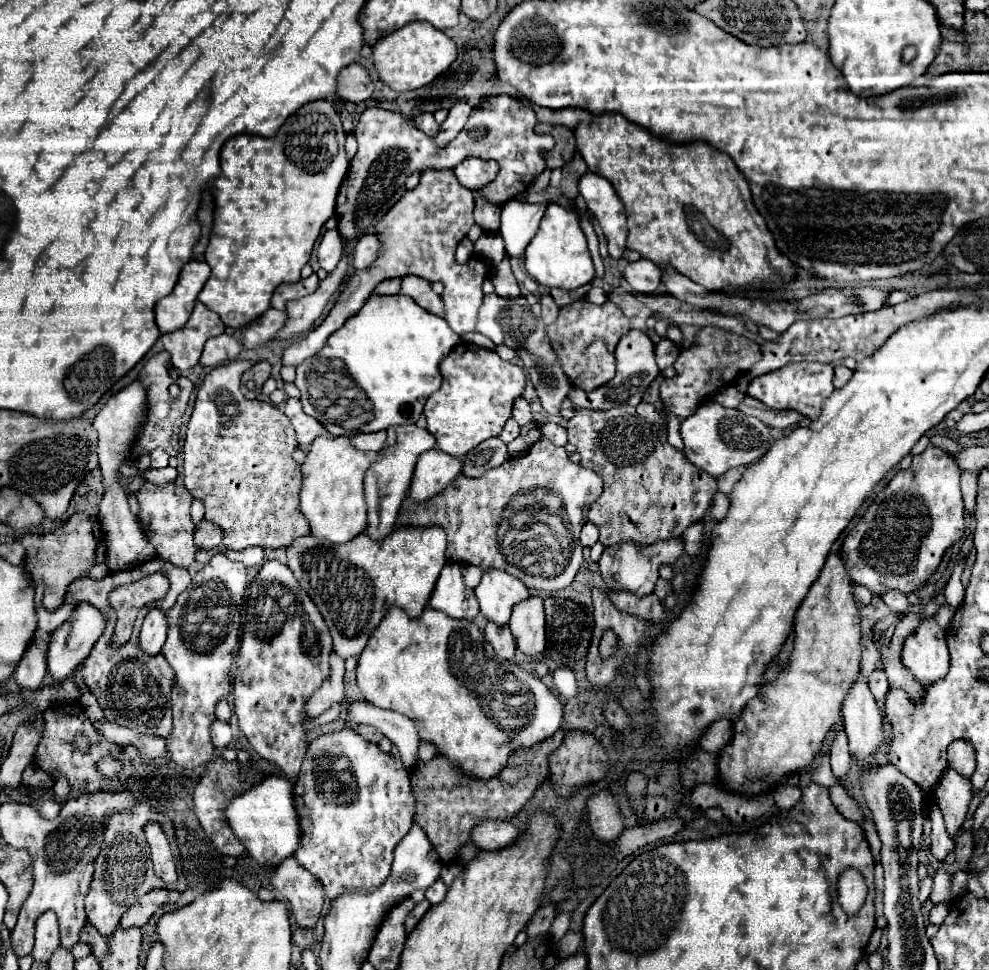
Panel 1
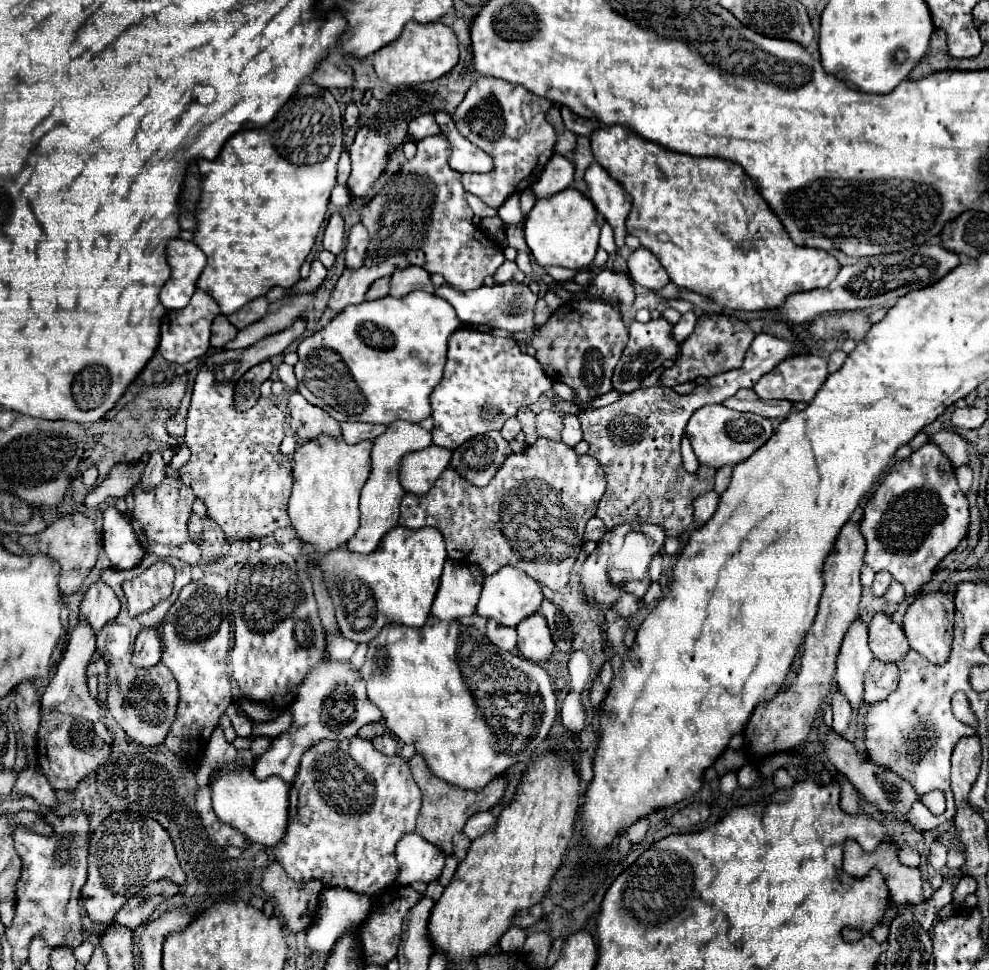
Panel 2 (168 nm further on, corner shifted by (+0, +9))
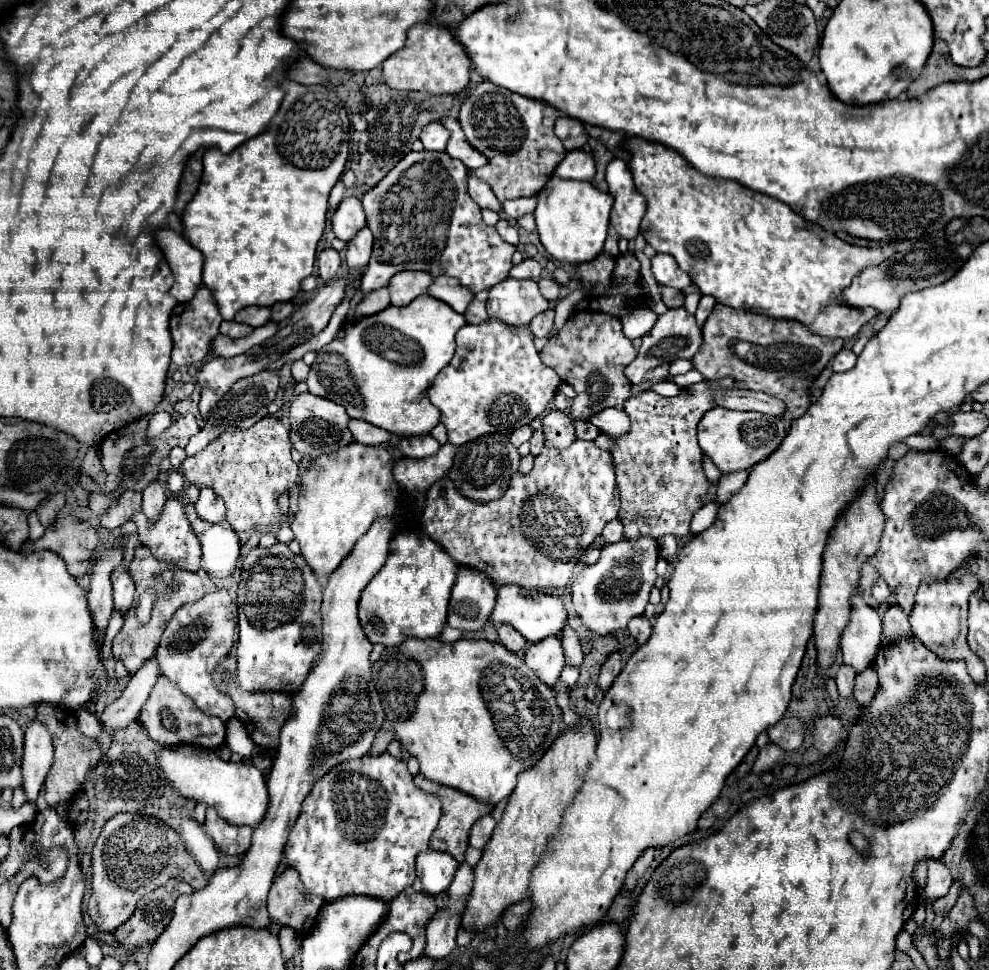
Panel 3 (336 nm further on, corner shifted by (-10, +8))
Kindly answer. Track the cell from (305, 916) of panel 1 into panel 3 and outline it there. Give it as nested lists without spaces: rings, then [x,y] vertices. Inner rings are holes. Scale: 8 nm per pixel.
[[[286,868],[278,874],[268,894],[268,912],[272,920],[298,932],[308,932],[314,926],[322,904],[318,896],[306,896],[306,888],[294,868]]]

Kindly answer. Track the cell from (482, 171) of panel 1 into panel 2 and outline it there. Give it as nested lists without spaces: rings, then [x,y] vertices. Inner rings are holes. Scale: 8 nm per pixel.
[[[436,111],[434,113],[436,123],[440,125],[442,133],[448,137],[452,143],[452,157],[450,157],[450,167],[458,173],[488,173],[494,167],[494,161],[488,153],[480,151],[476,145],[468,143],[456,129],[452,117],[446,111]]]

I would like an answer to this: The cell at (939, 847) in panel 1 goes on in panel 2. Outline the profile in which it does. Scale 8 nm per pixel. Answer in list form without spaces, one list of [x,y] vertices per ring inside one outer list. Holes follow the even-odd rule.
[[[934,841],[934,843],[930,845],[928,861],[930,861],[930,865],[932,865],[934,869],[938,869],[938,871],[946,865],[946,847],[944,847],[942,841]]]

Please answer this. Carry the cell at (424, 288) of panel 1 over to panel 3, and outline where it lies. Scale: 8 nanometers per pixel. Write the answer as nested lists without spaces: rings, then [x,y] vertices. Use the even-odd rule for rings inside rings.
[[[398,272],[390,280],[390,302],[394,306],[408,306],[414,298],[426,294],[434,278],[428,272]]]

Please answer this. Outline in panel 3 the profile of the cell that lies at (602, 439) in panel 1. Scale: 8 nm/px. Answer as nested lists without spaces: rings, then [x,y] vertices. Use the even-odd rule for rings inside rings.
[[[722,378],[718,382],[710,382],[710,380],[706,382],[704,380],[700,384],[694,384],[692,388],[682,390],[674,398],[660,396],[654,390],[644,390],[640,394],[632,396],[630,400],[626,400],[624,412],[630,416],[632,428],[626,436],[614,438],[616,448],[612,450],[618,490],[620,490],[620,498],[622,498],[620,520],[624,524],[626,538],[632,538],[632,540],[638,540],[642,536],[662,538],[664,534],[674,534],[674,536],[682,538],[690,530],[692,516],[704,504],[716,500],[716,484],[708,482],[706,476],[704,476],[704,470],[702,470],[704,452],[702,452],[702,448],[698,446],[698,440],[696,440],[696,426],[698,426],[700,418],[716,406],[714,400],[712,400],[712,394],[714,394],[714,388],[718,388],[718,386],[738,388],[738,382],[734,382],[730,378]]]

